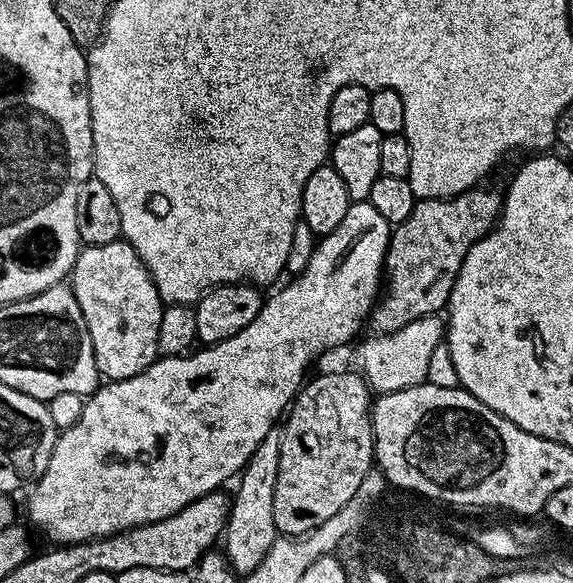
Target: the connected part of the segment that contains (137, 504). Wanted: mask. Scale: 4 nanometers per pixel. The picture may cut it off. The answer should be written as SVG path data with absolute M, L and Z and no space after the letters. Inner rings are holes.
M351 202L348 213L344 213L340 225L336 225L336 229L332 229L332 233L321 236L315 242L314 252L309 258L307 267L302 272L295 274L287 287L280 288L271 299L269 296L263 302L260 313L256 313L256 321L252 321L252 325L240 329L240 333L236 333L236 337L198 349L202 351L195 350L193 353L185 355L159 357L154 360L151 367L136 373L136 377L103 382L98 390L86 399L84 413L80 413L80 419L76 421L76 425L65 428L59 434L56 445L52 449L52 457L48 461L48 469L44 469L44 473L38 476L36 482L29 488L29 491L31 490L30 500L26 503L26 511L30 514L31 521L40 530L46 531L47 537L52 541L51 544L89 543L92 539L103 539L109 535L119 535L122 531L131 531L132 528L140 525L164 521L164 517L172 517L172 513L180 513L180 509L184 509L184 505L219 490L223 485L226 485L222 483L228 482L230 478L233 480L252 457L256 447L264 441L264 437L268 437L268 433L275 430L276 424L285 416L290 404L294 401L294 396L298 394L307 378L306 370L309 369L310 362L317 355L322 355L325 351L332 350L333 347L344 346L349 339L355 338L354 340L357 340L359 338L359 336L357 337L358 330L367 326L370 312L373 311L384 287L386 250L390 244L391 230L392 225L388 221L384 221L384 217L380 217L380 213L376 213L376 209L372 209L370 202Z

